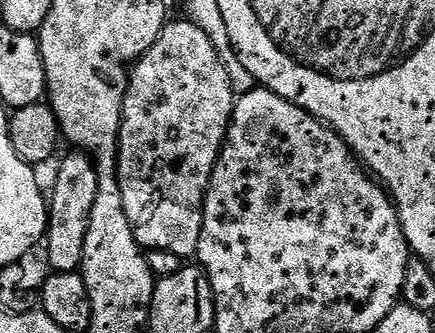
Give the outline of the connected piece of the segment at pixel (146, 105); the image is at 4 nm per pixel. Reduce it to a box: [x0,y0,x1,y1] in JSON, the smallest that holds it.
[118,18,238,257]

